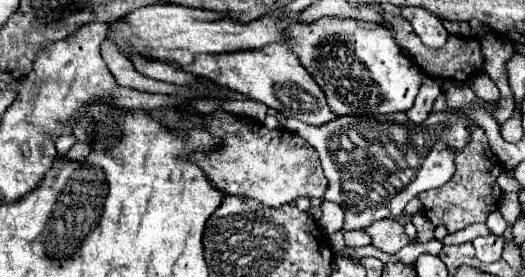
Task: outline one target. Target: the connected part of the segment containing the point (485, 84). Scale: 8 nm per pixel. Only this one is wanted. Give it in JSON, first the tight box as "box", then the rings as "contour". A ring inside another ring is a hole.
{"box":[469,72,499,102],"contour":[[[483,72],[483,74],[479,74],[479,76],[475,76],[475,78],[471,78],[469,80],[469,86],[473,88],[473,92],[477,94],[477,98],[483,98],[485,102],[495,102],[497,98],[499,98],[499,90],[493,86],[493,82],[491,82],[491,78]]]}

